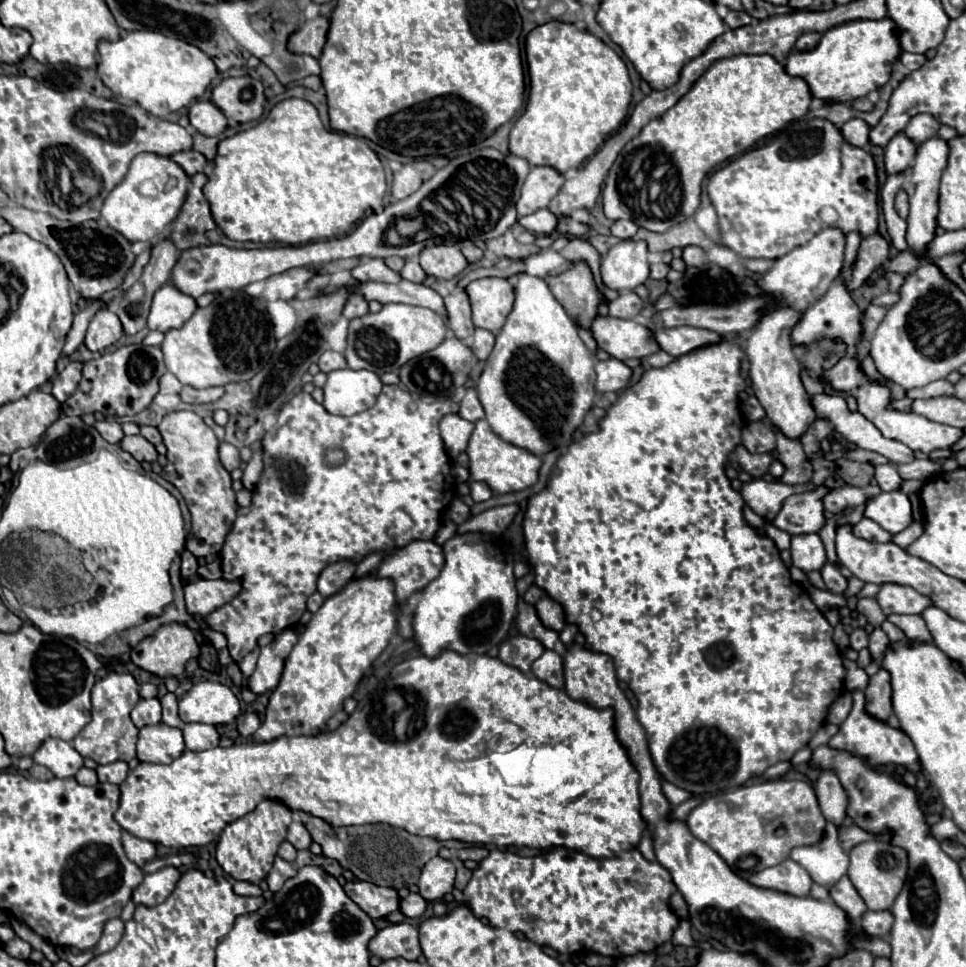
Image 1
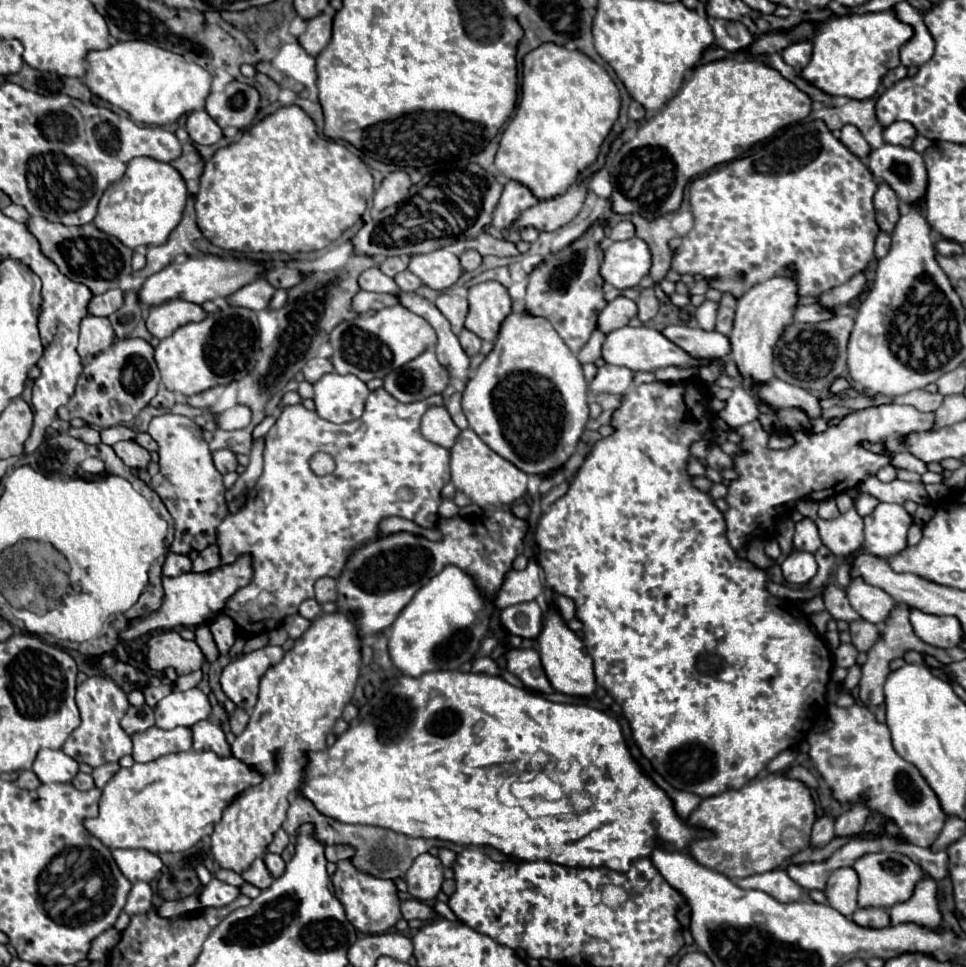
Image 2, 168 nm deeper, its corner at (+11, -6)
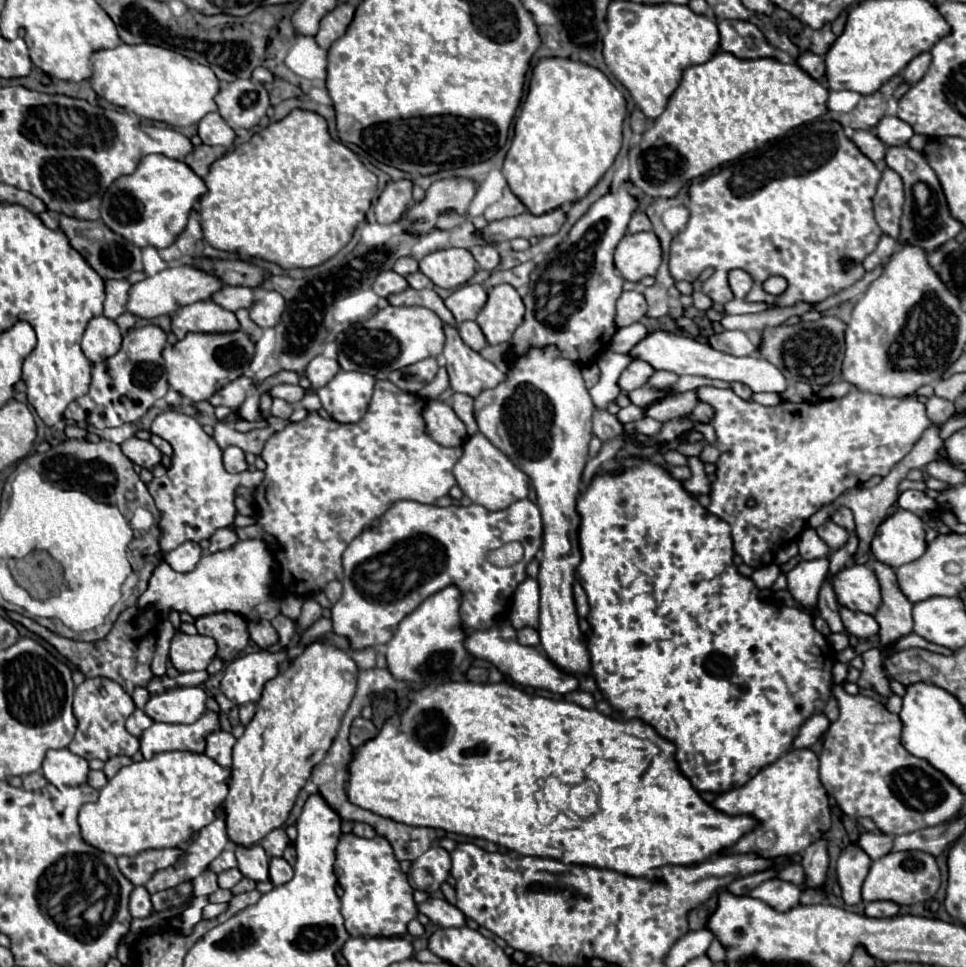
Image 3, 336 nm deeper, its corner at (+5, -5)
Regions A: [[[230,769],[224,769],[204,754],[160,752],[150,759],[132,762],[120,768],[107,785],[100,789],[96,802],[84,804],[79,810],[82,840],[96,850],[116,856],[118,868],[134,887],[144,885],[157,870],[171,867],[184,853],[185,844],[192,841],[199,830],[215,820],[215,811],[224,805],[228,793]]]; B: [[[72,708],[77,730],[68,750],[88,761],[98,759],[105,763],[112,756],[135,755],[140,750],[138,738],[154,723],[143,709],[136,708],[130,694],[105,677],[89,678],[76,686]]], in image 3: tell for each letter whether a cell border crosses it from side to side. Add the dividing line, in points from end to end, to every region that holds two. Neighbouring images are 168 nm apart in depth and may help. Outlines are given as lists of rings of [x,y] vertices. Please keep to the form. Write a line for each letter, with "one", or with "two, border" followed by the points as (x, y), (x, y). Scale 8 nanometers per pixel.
A: two, border (182, 847), (150, 848), (144, 849), (136, 855), (119, 855), (116, 857)
B: two, border (136, 709), (126, 718), (124, 726), (137, 739)

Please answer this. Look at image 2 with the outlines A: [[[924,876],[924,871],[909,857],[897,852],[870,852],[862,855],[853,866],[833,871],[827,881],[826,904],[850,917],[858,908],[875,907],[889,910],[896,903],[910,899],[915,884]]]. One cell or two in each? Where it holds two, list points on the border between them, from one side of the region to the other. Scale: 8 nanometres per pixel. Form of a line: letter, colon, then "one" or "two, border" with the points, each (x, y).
A: two, border (852, 866), (851, 868), (857, 875), (856, 902), (858, 907)

